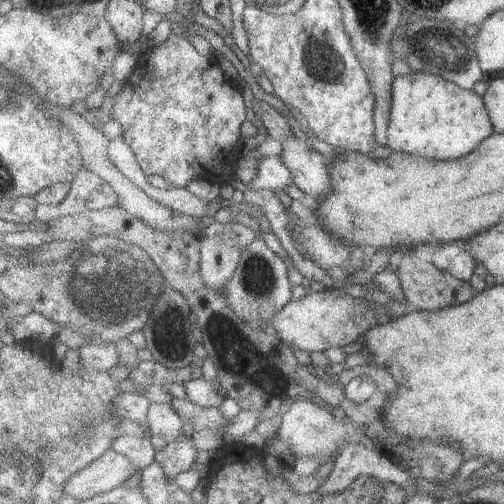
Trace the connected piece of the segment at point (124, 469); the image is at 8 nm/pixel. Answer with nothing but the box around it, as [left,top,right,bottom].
[64,448,137,501]

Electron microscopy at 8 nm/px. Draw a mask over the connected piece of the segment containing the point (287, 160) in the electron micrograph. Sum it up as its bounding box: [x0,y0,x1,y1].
[279,135,331,202]

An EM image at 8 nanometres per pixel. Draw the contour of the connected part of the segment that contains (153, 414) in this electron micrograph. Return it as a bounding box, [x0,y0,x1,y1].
[148,403,187,444]

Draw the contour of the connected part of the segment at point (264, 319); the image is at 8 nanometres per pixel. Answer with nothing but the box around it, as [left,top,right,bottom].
[224,238,293,331]

